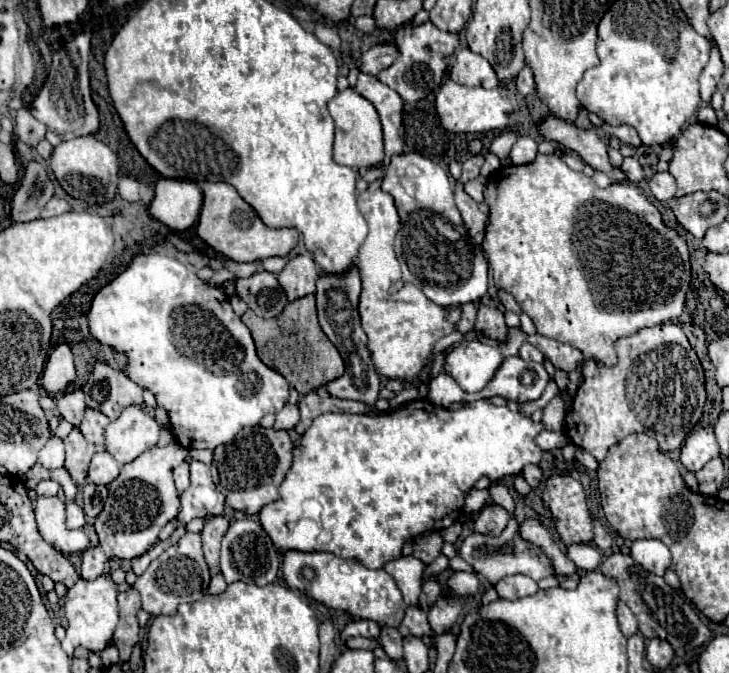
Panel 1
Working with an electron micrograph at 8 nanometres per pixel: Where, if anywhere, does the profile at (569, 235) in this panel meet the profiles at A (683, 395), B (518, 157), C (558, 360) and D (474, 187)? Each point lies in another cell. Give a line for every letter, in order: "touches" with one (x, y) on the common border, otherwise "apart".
A: touches (626, 336)
B: touches (526, 163)
C: touches (563, 343)
D: touches (485, 190)

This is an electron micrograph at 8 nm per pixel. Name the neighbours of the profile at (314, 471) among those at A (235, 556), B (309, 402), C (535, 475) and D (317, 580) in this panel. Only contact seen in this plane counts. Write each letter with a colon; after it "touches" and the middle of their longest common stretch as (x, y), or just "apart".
A: touches (269, 536)
B: touches (332, 412)
C: touches (527, 464)
D: touches (334, 555)

